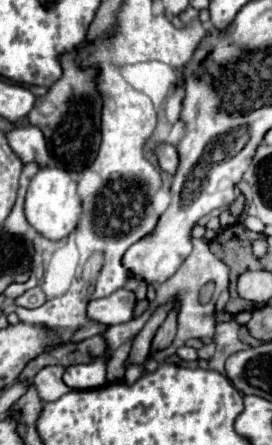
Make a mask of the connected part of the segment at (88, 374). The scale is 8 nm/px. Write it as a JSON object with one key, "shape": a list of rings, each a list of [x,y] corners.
{"shape":[[[106,358],[90,364],[68,366],[64,372],[64,384],[72,390],[96,390],[106,386]]]}

